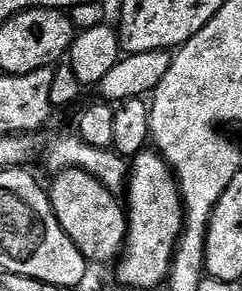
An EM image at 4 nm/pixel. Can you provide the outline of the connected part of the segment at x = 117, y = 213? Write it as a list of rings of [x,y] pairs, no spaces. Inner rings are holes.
[[[69,167],[58,172],[59,175],[49,183],[49,194],[51,196],[51,208],[65,233],[75,244],[80,253],[87,258],[88,264],[111,263],[114,264],[123,253],[123,248],[127,242],[127,220],[125,207],[122,202],[118,203],[116,192],[111,191],[97,177],[93,177],[88,171],[83,171],[79,167]]]

